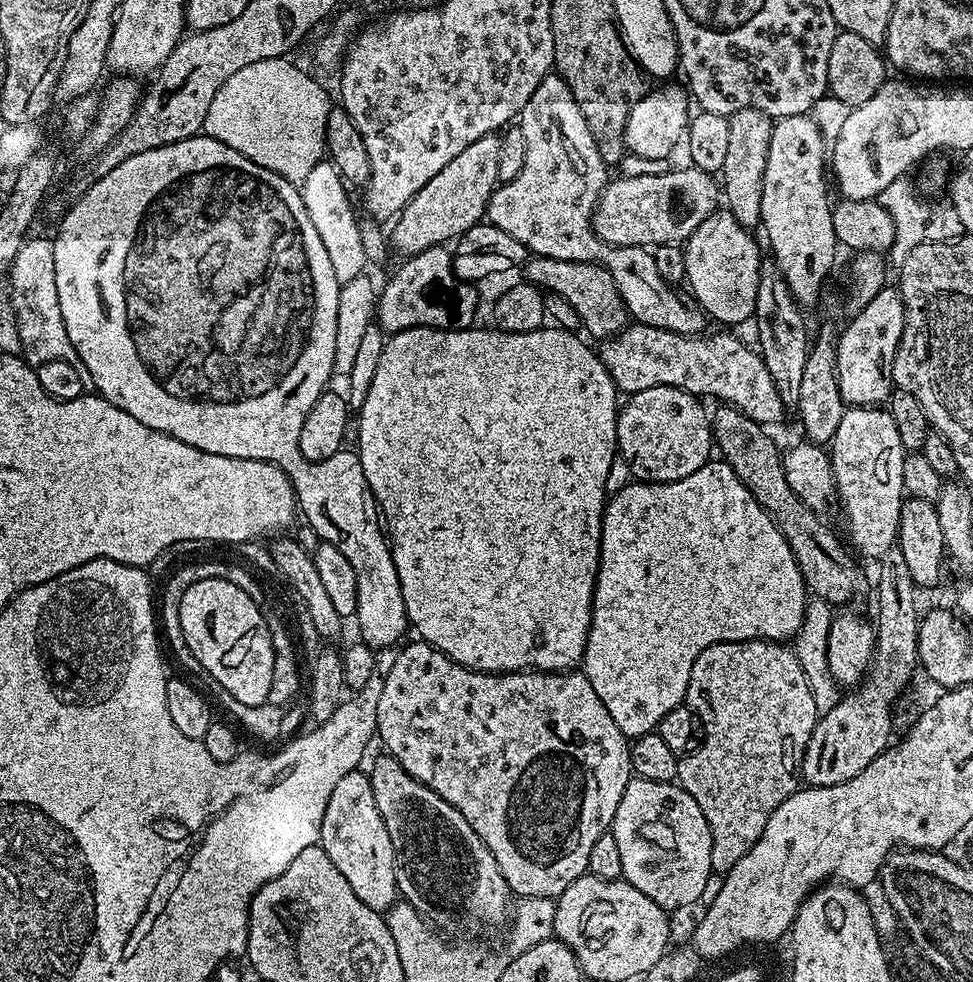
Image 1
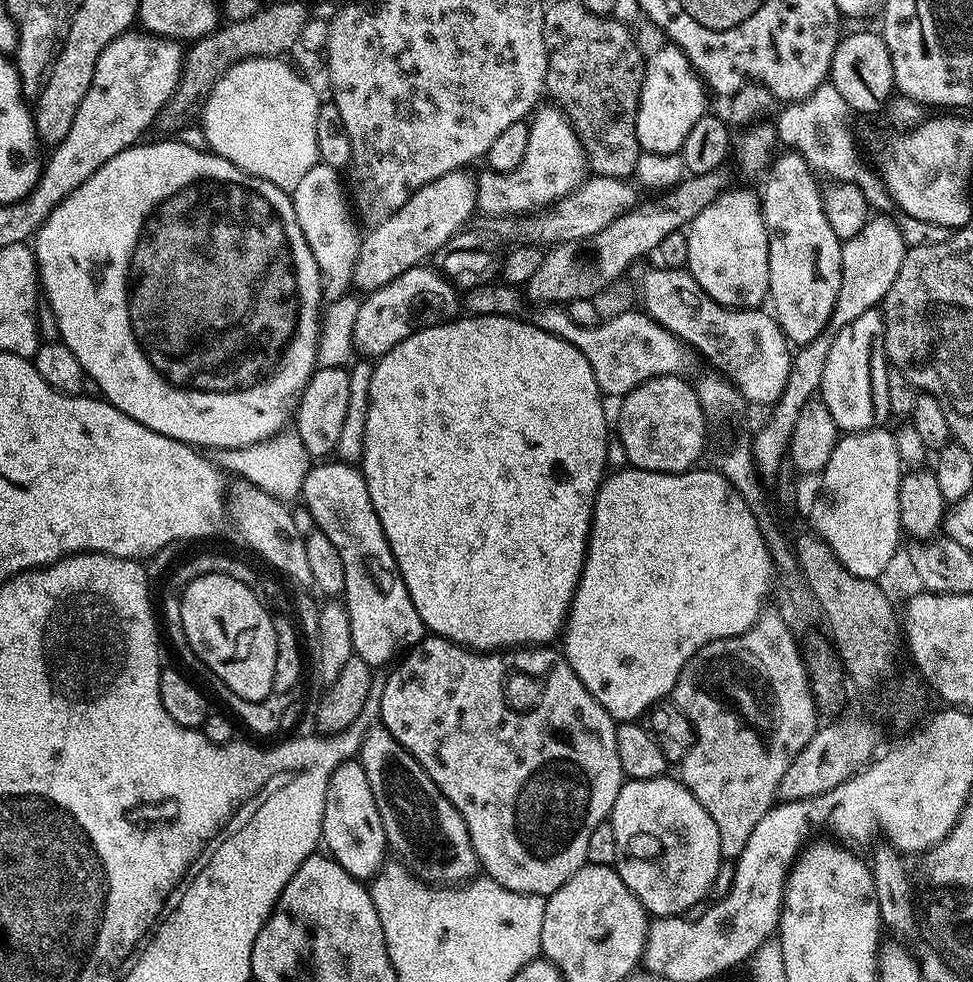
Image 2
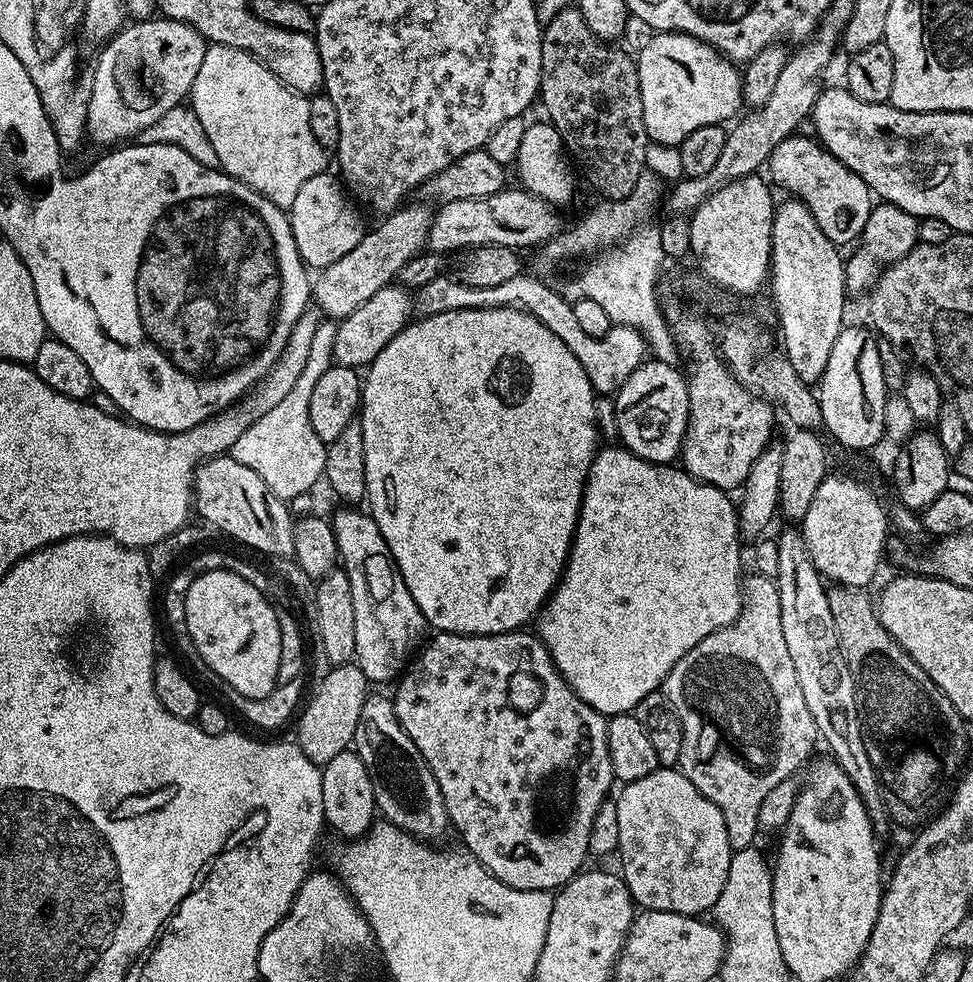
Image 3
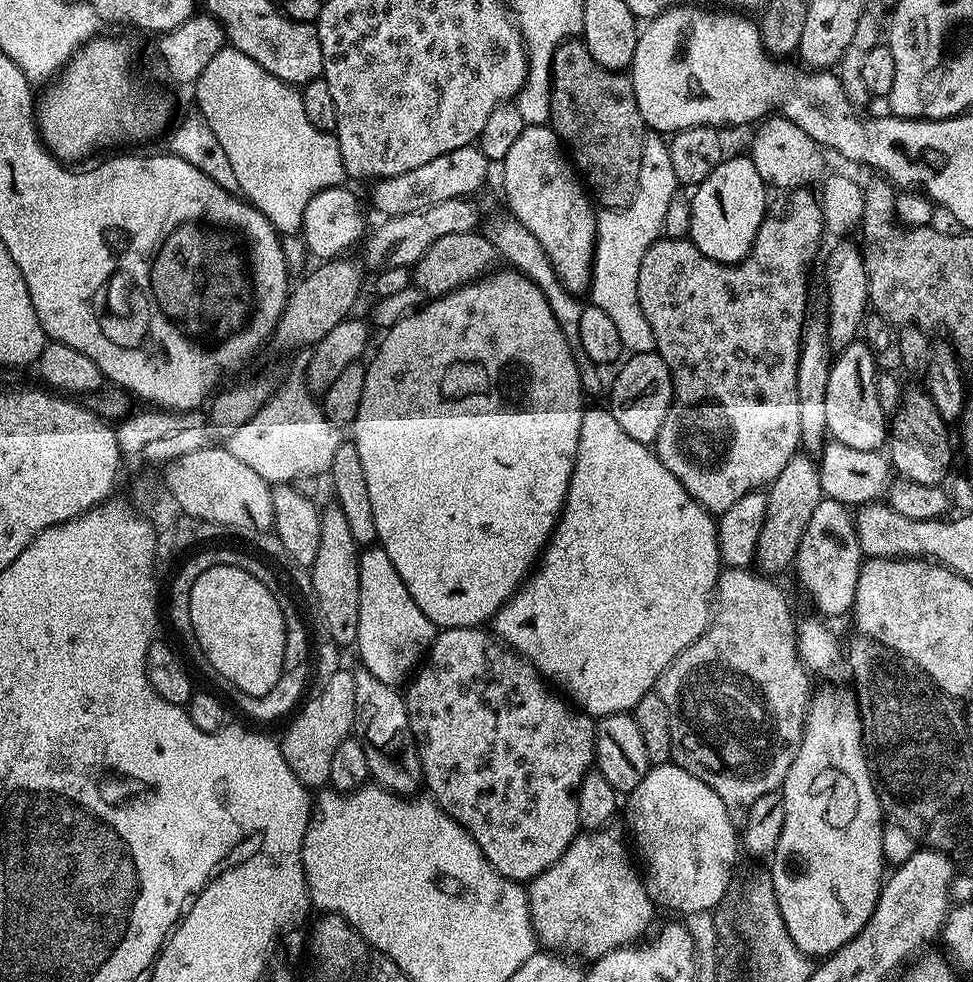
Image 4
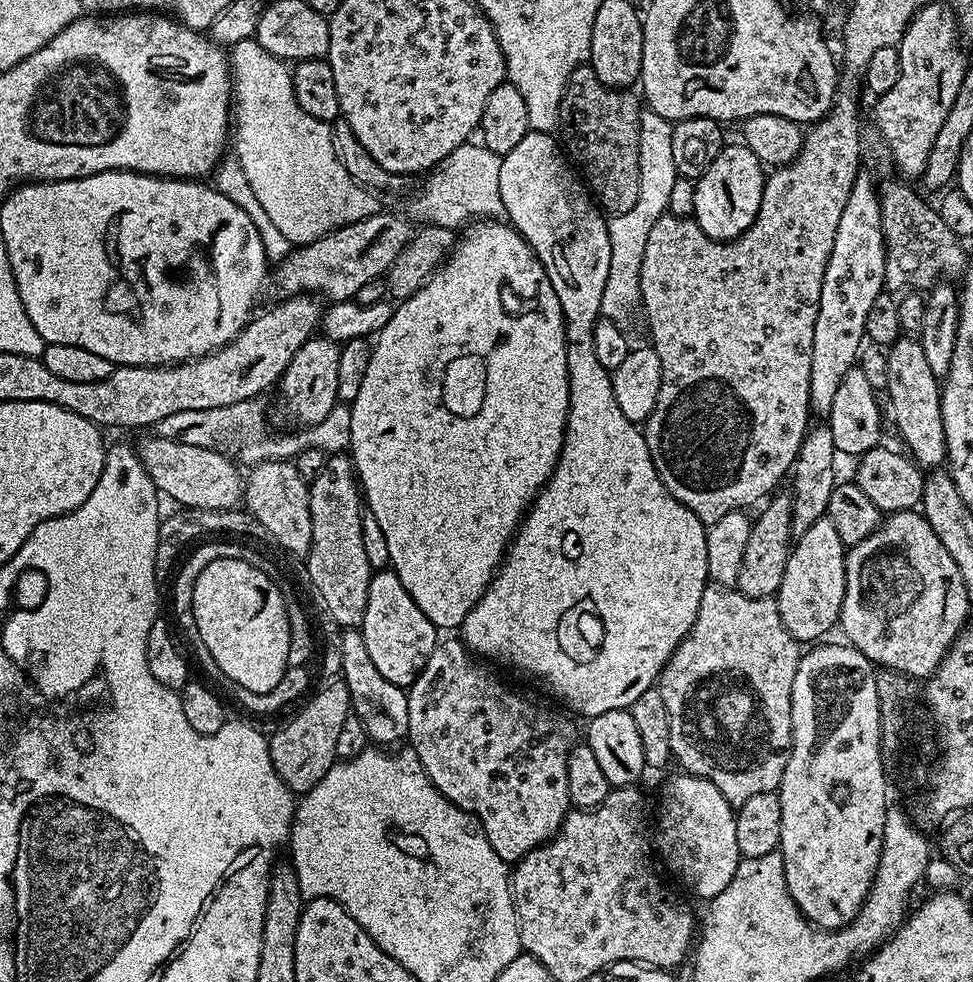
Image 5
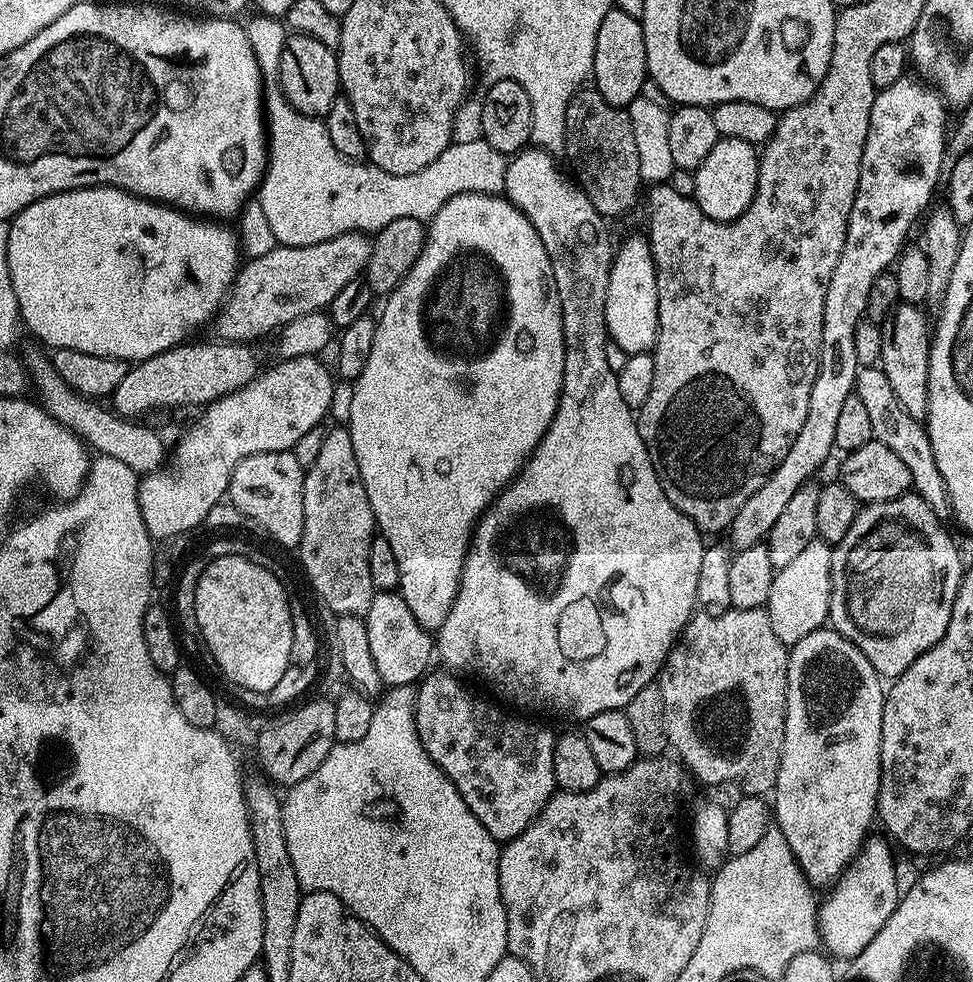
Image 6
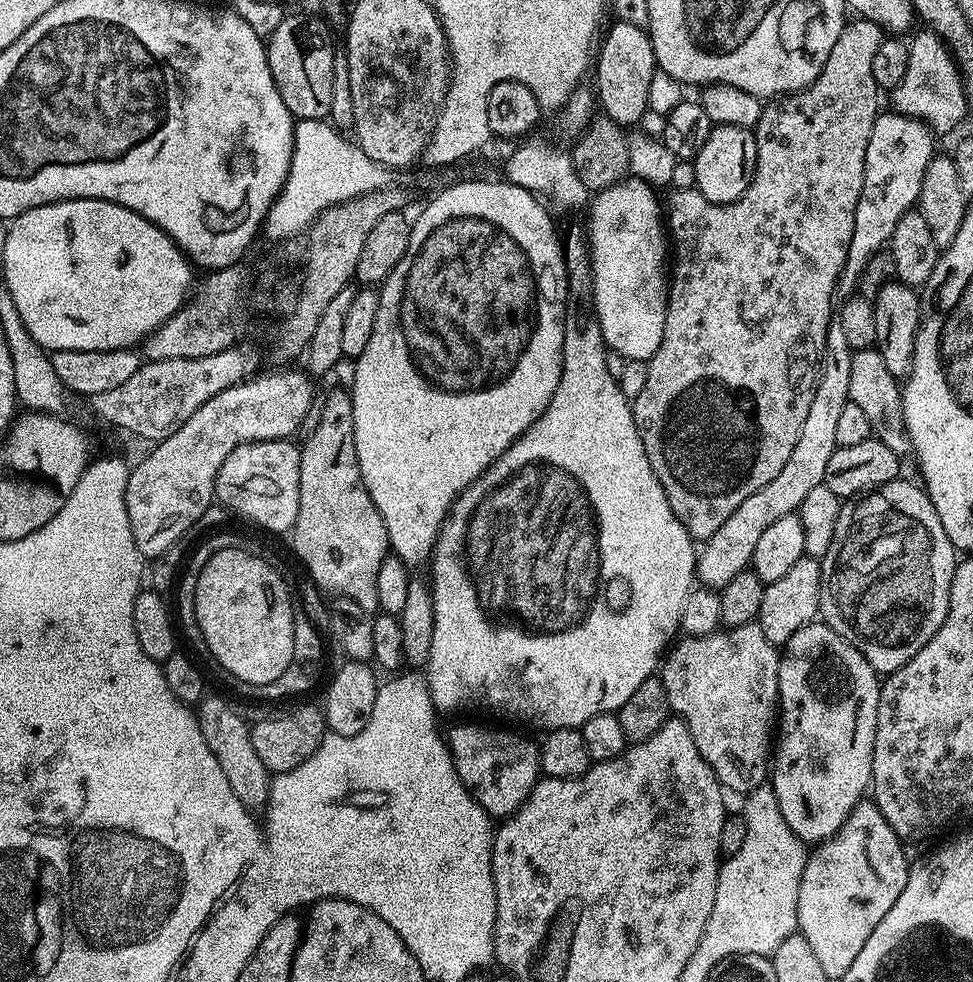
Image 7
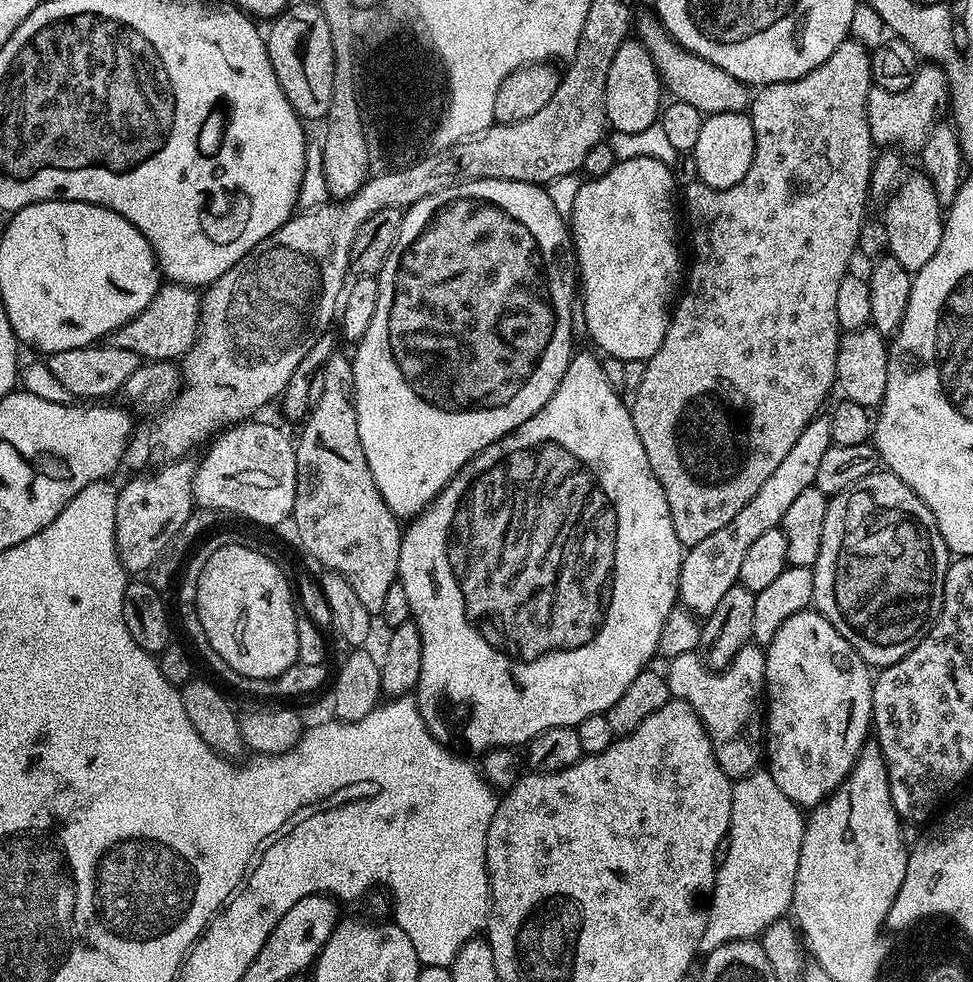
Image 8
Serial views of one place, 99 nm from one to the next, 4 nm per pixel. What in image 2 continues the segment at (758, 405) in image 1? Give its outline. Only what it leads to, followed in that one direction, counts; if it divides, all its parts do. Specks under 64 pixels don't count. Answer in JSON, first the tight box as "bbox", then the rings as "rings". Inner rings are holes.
{"bbox":[530,304,694,398],"rings":[[[545,304],[535,311],[530,316],[531,323],[570,342],[570,346],[586,354],[586,362],[590,362],[594,378],[605,397],[623,398],[647,380],[687,373],[687,368],[692,364],[694,356],[688,345],[670,330],[664,329],[659,322],[650,319],[643,310],[620,312],[609,320],[608,317],[601,319],[598,326],[578,326],[578,322],[570,318],[567,307],[564,306]]]}

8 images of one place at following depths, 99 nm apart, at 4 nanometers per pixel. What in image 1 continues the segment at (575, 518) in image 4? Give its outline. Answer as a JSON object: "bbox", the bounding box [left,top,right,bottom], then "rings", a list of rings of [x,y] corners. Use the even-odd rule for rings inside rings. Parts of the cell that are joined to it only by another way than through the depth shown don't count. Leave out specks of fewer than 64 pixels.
{"bbox":[582,458,810,738],"rings":[[[712,458],[701,466],[700,471],[687,474],[678,481],[658,483],[631,482],[607,497],[604,505],[604,521],[602,522],[602,538],[600,539],[600,569],[596,575],[596,589],[592,599],[592,621],[586,638],[586,650],[582,661],[585,678],[594,686],[594,694],[602,698],[606,710],[610,710],[610,718],[618,722],[618,730],[629,738],[644,736],[655,732],[660,727],[662,718],[670,714],[670,710],[681,707],[688,695],[690,670],[694,670],[694,662],[702,650],[715,644],[738,642],[739,640],[775,640],[788,642],[793,639],[802,626],[804,611],[810,599],[810,593],[804,586],[804,579],[798,570],[798,562],[794,562],[794,554],[782,534],[782,530],[770,518],[770,514],[757,504],[756,499],[748,494],[746,486],[734,474],[734,470],[723,459]]]}

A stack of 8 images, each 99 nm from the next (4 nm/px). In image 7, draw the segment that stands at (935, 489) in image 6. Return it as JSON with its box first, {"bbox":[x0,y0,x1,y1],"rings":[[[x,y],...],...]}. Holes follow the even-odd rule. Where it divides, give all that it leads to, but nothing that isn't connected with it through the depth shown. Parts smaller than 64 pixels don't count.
{"bbox":[848,347,910,458],"rings":[[[876,347],[853,352],[850,362],[850,394],[848,399],[854,406],[859,406],[870,418],[870,426],[875,439],[881,440],[894,454],[901,458],[907,457],[910,452],[908,432],[904,428],[904,411],[902,410],[901,381],[890,369]]]}

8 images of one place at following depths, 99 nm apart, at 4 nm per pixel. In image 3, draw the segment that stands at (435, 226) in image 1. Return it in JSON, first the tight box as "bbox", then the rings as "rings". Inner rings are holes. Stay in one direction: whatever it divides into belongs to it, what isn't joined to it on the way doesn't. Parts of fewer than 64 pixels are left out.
{"bbox":[310,203,433,322],"rings":[[[423,203],[413,208],[407,206],[389,212],[376,229],[365,231],[364,237],[358,242],[354,250],[319,269],[317,278],[310,288],[310,296],[315,307],[323,312],[325,317],[339,322],[345,320],[362,302],[374,298],[378,290],[389,287],[399,277],[402,266],[410,262],[415,256],[421,255],[426,248],[428,228],[432,225],[433,213],[423,208]]]}

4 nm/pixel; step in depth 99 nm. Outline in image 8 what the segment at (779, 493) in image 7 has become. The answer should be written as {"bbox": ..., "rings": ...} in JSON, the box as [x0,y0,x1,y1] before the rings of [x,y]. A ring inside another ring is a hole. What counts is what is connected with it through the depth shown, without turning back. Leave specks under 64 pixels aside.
{"bbox":[678,416,832,618],"rings":[[[815,416],[810,426],[802,430],[798,442],[794,442],[792,449],[786,453],[786,458],[782,458],[778,470],[766,478],[762,490],[758,490],[758,494],[754,494],[754,498],[750,498],[750,502],[746,502],[746,506],[742,506],[742,510],[738,510],[738,514],[734,514],[734,518],[722,526],[722,530],[710,534],[710,538],[702,538],[702,542],[683,553],[678,564],[678,600],[683,607],[696,613],[697,617],[707,618],[714,606],[718,606],[718,601],[725,596],[726,590],[737,587],[742,557],[746,555],[746,550],[750,550],[750,545],[761,534],[766,534],[766,530],[783,525],[786,510],[790,510],[790,505],[798,498],[798,494],[815,485],[818,465],[832,445],[828,416]]]}

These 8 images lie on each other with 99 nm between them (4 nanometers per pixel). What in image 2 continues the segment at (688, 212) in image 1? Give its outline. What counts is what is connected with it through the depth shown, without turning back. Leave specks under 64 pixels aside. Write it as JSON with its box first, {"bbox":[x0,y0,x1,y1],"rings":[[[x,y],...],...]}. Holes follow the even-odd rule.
{"bbox":[490,175,638,246],"rings":[[[589,175],[583,184],[580,184],[570,194],[566,194],[555,204],[543,209],[536,215],[527,215],[523,219],[515,216],[502,216],[493,219],[490,224],[491,231],[501,238],[507,236],[525,236],[525,241],[539,246],[555,246],[585,240],[598,230],[606,230],[610,222],[614,222],[623,212],[629,212],[638,203],[635,183],[627,179]],[[548,244],[548,245],[546,245]]]}

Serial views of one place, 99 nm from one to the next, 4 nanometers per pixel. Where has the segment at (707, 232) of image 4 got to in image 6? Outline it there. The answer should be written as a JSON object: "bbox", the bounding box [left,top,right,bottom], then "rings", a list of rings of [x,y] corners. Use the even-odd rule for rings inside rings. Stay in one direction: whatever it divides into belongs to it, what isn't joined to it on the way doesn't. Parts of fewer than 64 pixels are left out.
{"bbox":[694,138,758,220],"rings":[[[720,138],[694,172],[697,178],[696,205],[715,220],[738,218],[748,209],[748,203],[756,193],[755,187],[749,182],[755,181],[757,167],[758,152],[753,145],[742,142],[742,138]]]}

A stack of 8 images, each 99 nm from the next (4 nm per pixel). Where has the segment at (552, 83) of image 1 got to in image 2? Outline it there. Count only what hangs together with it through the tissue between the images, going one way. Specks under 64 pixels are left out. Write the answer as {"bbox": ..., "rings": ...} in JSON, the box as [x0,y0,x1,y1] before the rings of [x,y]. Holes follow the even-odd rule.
{"bbox":[476,106,792,406],"rings":[[[540,106],[530,116],[530,142],[526,158],[509,172],[484,170],[476,176],[476,207],[488,218],[515,216],[523,218],[553,205],[583,184],[589,175],[588,159],[572,123],[559,107]],[[657,266],[658,268],[644,268],[640,272],[640,277],[636,280],[636,292],[640,295],[643,311],[648,313],[650,319],[659,322],[664,329],[670,330],[681,341],[688,345],[693,351],[699,352],[716,368],[721,375],[724,375],[737,388],[739,393],[745,397],[747,403],[765,404],[771,406],[776,403],[778,397],[781,396],[782,390],[785,389],[786,380],[789,377],[790,366],[792,365],[792,350],[789,341],[786,340],[784,332],[781,330],[780,324],[777,322],[775,315],[769,311],[764,312],[760,308],[727,308],[718,302],[714,302],[714,298],[710,298],[710,294],[706,294],[706,290],[702,290],[702,286],[698,286],[698,282],[688,271],[687,267],[668,268],[665,266]]]}

